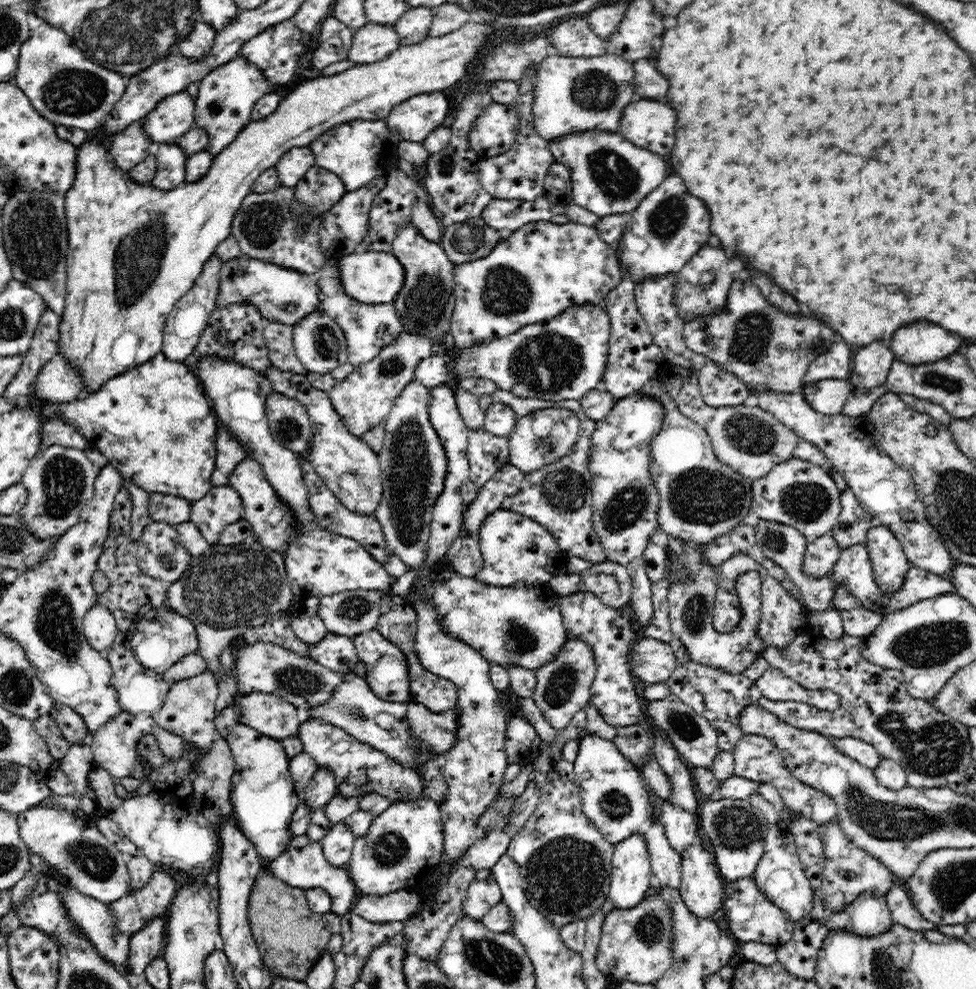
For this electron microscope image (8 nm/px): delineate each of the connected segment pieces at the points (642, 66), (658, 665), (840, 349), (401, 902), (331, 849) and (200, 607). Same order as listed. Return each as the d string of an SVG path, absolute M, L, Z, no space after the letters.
M640 59L632 63L634 69L635 96L642 98L664 98L668 92L668 80L658 74L649 59Z
M641 635L633 642L629 663L633 674L647 684L664 683L677 665L674 650L667 642Z
M838 340L810 364L806 375L802 378L801 389L807 384L829 378L848 380L852 371L852 358L850 346Z
M402 888L382 896L359 893L352 912L373 924L403 922L416 912L420 901L413 889Z
M344 822L331 825L321 846L326 860L336 867L342 867L350 860L357 837Z
M255 539L230 546L222 542L212 544L206 553L191 558L187 571L180 580L166 587L167 599L164 604L188 618L194 625L197 632L198 653L204 658L207 670L212 672L218 683L220 678L224 678L224 668L219 658L224 648L237 641L247 628L260 626L270 620L274 614L294 608L292 589L287 582L283 556L263 547L260 541Z

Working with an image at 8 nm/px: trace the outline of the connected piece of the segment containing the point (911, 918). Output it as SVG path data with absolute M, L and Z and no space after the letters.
M896 881L884 896L890 909L893 923L902 924L914 930L930 931L936 928L917 911L912 898L903 883Z

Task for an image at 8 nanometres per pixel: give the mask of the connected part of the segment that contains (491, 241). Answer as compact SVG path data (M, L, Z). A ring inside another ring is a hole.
M474 217L444 227L440 242L448 258L456 265L490 254L505 233L490 228L482 218Z

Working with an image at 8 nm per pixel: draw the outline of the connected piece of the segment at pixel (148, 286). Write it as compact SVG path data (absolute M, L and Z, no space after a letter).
M470 21L464 24L462 28L456 29L454 32L449 32L444 36L432 37L428 36L418 42L418 44L409 44L408 46L400 45L398 50L394 50L384 60L367 64L354 65L348 70L325 76L324 78L316 78L310 80L306 84L300 84L294 92L288 94L288 98L281 100L278 109L272 114L265 116L262 120L250 121L239 133L238 136L230 143L220 154L213 155L212 166L208 170L208 174L204 175L196 182L184 181L172 190L160 190L150 186L150 184L141 184L133 181L130 176L124 172L112 159L108 147L108 139L97 137L97 135L90 135L88 139L77 146L78 152L78 168L76 169L75 179L72 186L65 192L65 217L68 229L68 244L69 249L66 255L67 262L67 295L65 301L65 308L60 322L60 348L59 353L65 357L65 360L77 369L81 375L81 394L88 396L95 394L108 379L122 376L124 372L130 372L134 368L138 368L140 364L147 363L156 355L161 353L163 347L164 328L168 320L168 315L172 313L176 304L184 297L190 289L194 286L196 279L203 271L204 263L211 258L211 254L215 252L216 246L222 242L227 236L231 234L232 222L235 214L239 211L242 199L246 198L252 193L252 185L256 178L262 172L272 168L275 164L294 147L309 146L312 141L315 141L324 132L329 131L332 127L339 124L350 123L351 120L380 120L380 118L387 118L390 111L396 106L402 104L411 96L426 94L430 92L443 91L450 86L454 86L460 78L464 78L472 66L478 64L480 58L486 54L486 50L491 48L490 40L494 38L494 26L488 26L486 22Z

